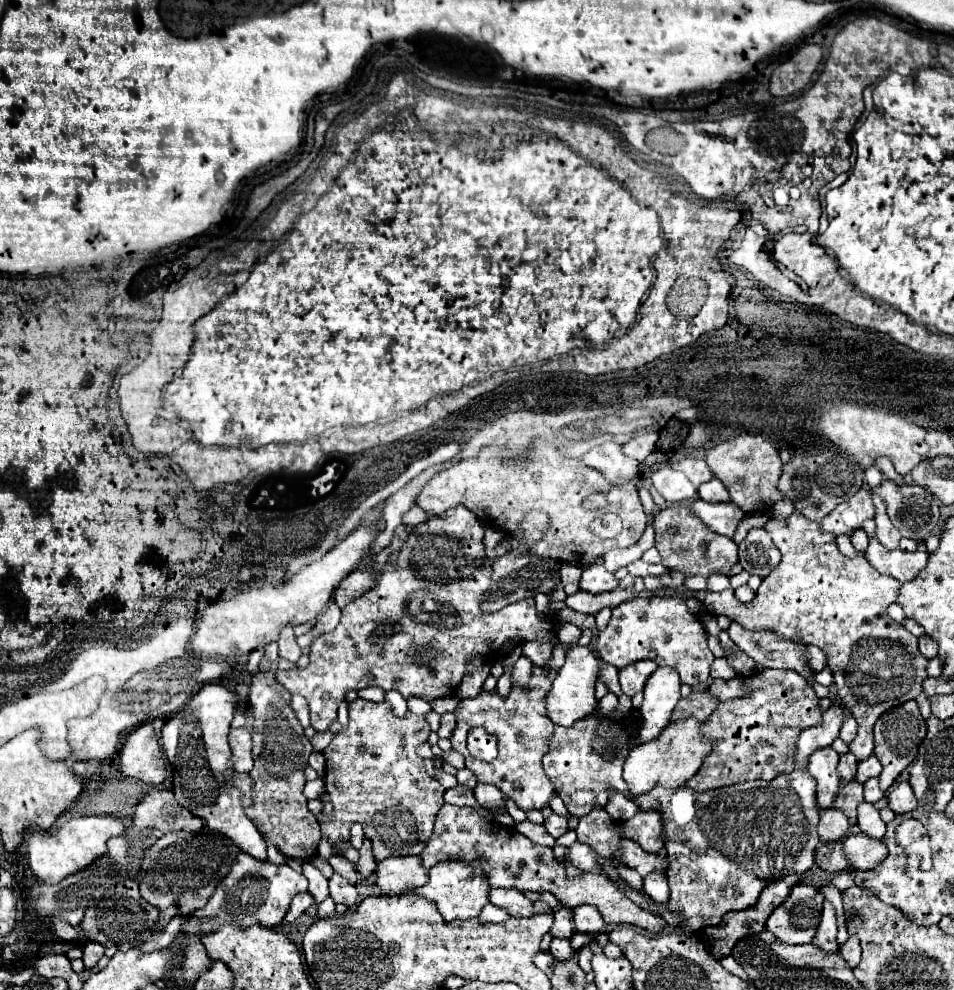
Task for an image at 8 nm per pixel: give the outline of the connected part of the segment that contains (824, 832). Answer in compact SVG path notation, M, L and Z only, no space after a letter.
M826 808L820 810L820 824L818 824L818 836L822 844L832 844L832 842L840 842L844 838L844 834L848 832L850 824L848 818L836 810L836 808Z

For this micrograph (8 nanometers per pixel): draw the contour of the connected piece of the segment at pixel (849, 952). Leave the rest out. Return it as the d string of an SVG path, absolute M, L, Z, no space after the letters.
M852 934L852 936L846 940L846 944L838 950L838 954L848 962L850 968L856 968L856 966L858 966L858 962L860 962L860 942L856 940L854 934Z

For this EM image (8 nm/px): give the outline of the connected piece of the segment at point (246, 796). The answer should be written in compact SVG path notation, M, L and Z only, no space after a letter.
M234 774L234 780L232 780L236 786L240 786L242 790L242 804L244 806L252 806L252 778L250 774Z

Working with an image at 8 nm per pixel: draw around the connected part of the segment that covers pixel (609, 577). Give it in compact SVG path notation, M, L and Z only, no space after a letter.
M590 564L582 568L582 580L580 580L580 590L590 592L594 596L614 590L618 586L618 580L614 578L612 572L608 572L602 564Z

